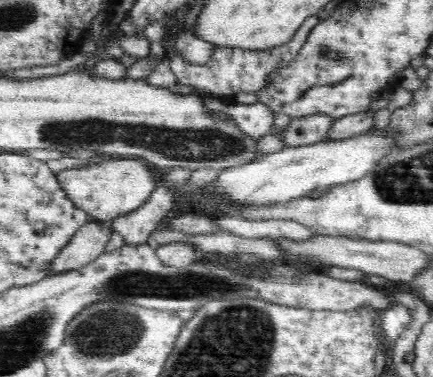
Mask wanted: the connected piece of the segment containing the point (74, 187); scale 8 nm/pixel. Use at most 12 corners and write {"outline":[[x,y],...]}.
{"outline":[[109,159],[56,172],[71,202],[111,223],[156,188],[150,164]]}

